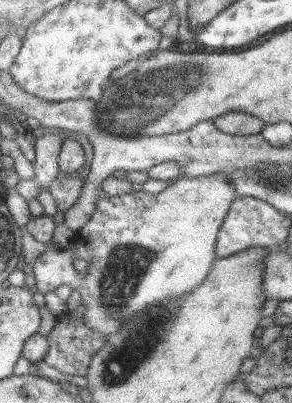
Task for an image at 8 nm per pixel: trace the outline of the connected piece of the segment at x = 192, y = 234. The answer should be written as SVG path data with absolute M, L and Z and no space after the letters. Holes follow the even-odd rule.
M223 173L195 178L179 175L171 185L167 185L167 188L157 194L141 190L110 196L100 191L96 208L89 220L74 233L74 244L68 250L61 250L59 246L52 245L50 216L43 213L30 217L25 225L26 229L31 236L43 242L46 249L31 264L32 274L29 282L35 291L43 295L61 284L66 284L71 290L75 289L80 294L81 303L85 305L86 310L80 314L81 320L89 330L97 331L107 338L113 331L117 331L127 316L145 310L147 306L153 306L163 298L179 296L181 292L187 292L197 286L207 276L207 270L213 266L213 260L216 258L215 243L219 227L235 197L235 189L228 176ZM74 258L79 258L79 262L87 262L84 275L75 271L71 265Z

